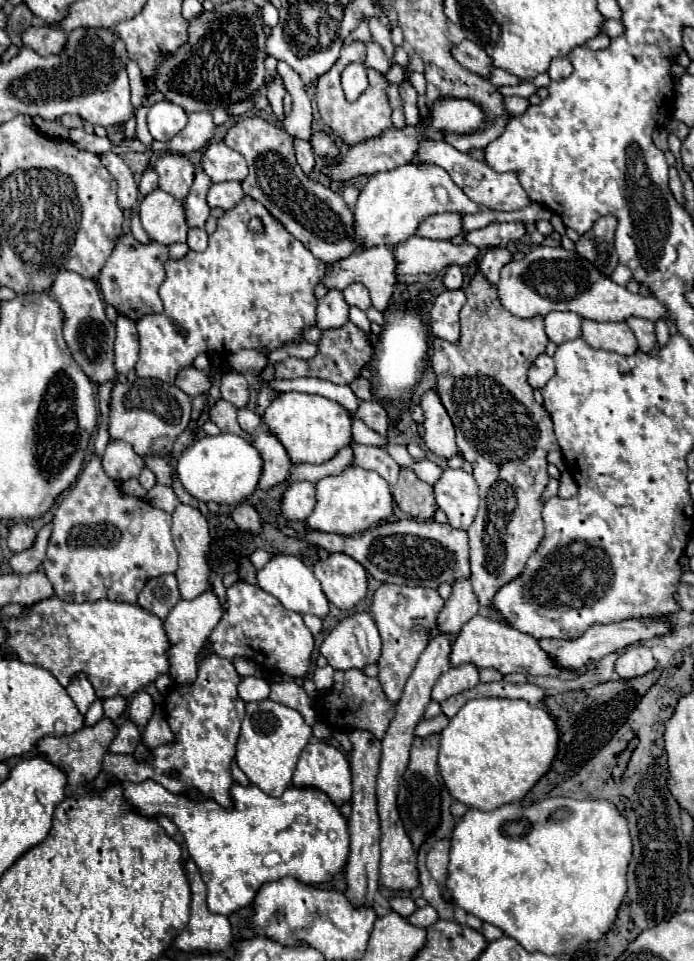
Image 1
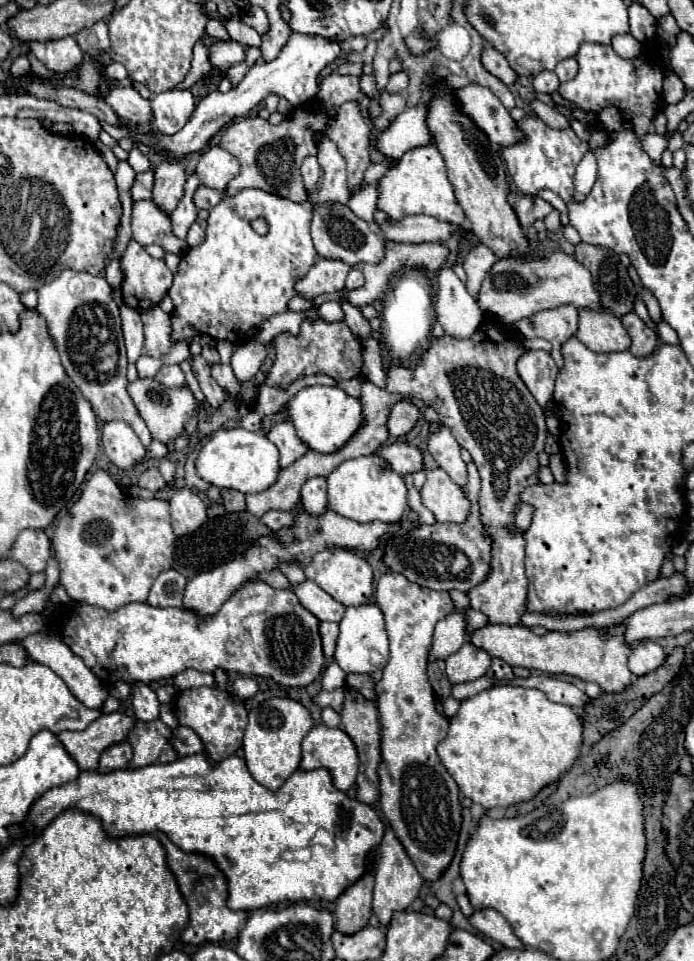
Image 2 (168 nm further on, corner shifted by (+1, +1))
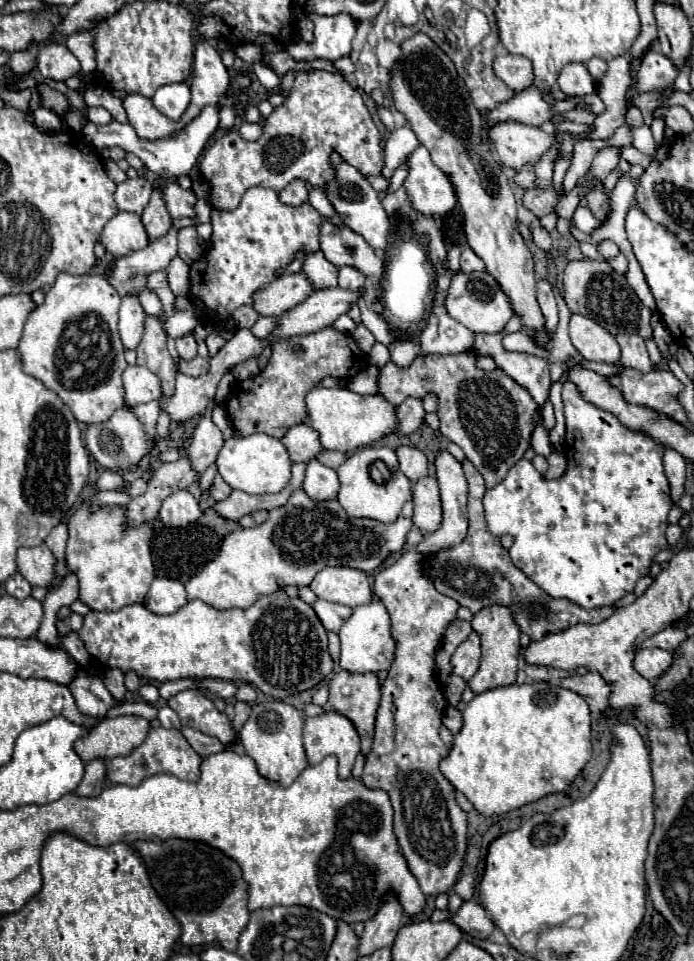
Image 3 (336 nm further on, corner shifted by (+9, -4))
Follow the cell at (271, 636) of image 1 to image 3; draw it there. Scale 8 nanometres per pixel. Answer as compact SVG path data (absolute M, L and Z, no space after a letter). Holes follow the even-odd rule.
M283 591L261 595L247 609L229 611L217 611L203 601L189 601L171 615L155 615L143 605L127 605L113 613L91 611L83 617L79 639L85 643L89 655L107 669L121 669L123 673L135 671L139 677L159 683L187 677L245 681L275 699L287 699L311 689L333 671L333 659L327 653L327 635L321 621L315 617L315 611L311 605L297 597L287 597Z

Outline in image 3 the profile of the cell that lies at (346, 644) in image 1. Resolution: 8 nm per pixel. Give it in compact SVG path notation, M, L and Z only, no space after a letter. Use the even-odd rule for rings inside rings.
M379 599L359 605L353 609L351 617L343 623L339 629L339 641L341 641L341 655L339 655L339 667L349 673L377 673L383 669L389 669L393 661L395 643L391 641L389 633L389 617L387 609L383 609L383 603Z

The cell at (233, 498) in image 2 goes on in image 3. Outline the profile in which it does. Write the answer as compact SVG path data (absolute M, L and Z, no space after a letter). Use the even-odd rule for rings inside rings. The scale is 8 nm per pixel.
M215 475L215 481L213 481L213 487L209 493L215 501L225 501L231 495L231 487L219 475Z

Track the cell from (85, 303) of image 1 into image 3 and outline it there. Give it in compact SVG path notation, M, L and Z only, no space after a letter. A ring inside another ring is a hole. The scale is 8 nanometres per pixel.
M59 273L53 287L45 293L45 303L29 313L19 341L25 373L59 393L63 403L75 413L75 419L87 425L107 421L125 405L121 375L127 363L117 331L119 305L121 295L101 275L75 277ZM97 387L99 391L95 391Z

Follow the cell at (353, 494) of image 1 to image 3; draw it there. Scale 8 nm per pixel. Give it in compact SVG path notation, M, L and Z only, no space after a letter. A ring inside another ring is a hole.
M363 447L363 449L351 453L349 459L337 469L337 475L339 475L337 501L347 511L349 517L369 517L369 519L375 519L381 523L393 523L401 515L403 503L407 499L411 499L411 481L399 471L395 451L389 447ZM377 459L381 459L387 465L387 469L391 471L391 477L383 485L377 485L369 477L369 467Z

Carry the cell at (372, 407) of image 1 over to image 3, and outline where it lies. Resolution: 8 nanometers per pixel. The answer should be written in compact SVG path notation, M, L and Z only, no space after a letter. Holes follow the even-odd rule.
M409 397L407 401L403 401L397 407L395 435L409 435L409 433L413 433L423 423L423 417L425 417L425 411L423 411L423 405L421 405L421 399Z

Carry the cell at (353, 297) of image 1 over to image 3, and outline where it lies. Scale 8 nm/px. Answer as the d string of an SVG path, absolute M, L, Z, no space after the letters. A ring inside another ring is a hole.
M339 267L339 277L337 277L337 281L339 281L339 287L355 291L355 289L361 289L361 287L363 287L365 275L359 273L359 271L353 269L353 267Z

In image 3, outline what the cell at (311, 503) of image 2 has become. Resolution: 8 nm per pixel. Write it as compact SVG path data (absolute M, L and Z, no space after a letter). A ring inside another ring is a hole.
M311 459L307 463L303 489L305 489L307 497L311 497L313 501L327 501L327 499L337 497L339 481L337 481L333 469L327 469L325 465L319 465L319 461Z

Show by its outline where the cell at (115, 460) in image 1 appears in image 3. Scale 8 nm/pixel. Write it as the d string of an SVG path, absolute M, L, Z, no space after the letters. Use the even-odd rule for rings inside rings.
M129 407L117 409L105 423L91 425L85 433L85 445L89 453L95 457L95 461L111 471L125 471L135 467L141 461L141 457L153 449L153 443L143 433L143 425L135 419Z

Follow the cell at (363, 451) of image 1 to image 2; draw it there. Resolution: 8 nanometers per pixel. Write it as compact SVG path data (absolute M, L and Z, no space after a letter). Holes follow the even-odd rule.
M393 442L379 448L379 454L393 466L393 470L401 476L407 472L419 472L423 470L423 454L419 448L409 446L407 442Z

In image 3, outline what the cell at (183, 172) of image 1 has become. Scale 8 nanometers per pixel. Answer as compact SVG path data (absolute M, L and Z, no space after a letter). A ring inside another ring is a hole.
M153 187L153 195L151 195L141 219L143 219L143 225L145 225L151 241L163 237L163 233L167 233L167 229L173 225L173 219L167 213L167 207L163 201L161 187Z

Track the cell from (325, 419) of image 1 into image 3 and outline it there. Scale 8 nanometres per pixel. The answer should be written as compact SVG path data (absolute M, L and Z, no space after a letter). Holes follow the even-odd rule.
M317 385L307 393L307 423L319 433L319 441L327 451L355 451L371 445L381 437L389 435L397 427L395 407L379 395L357 395L347 387L327 389Z

